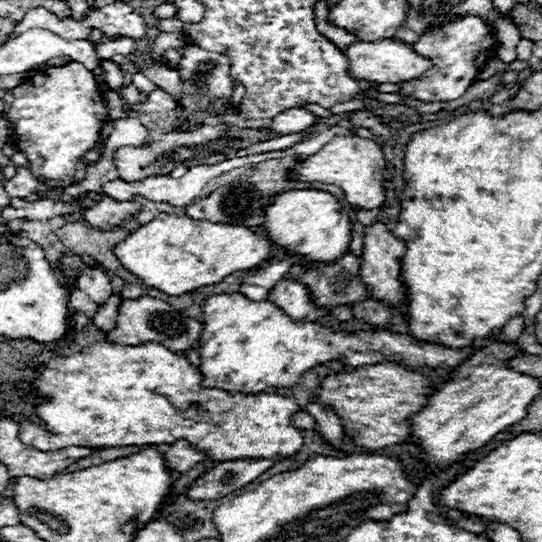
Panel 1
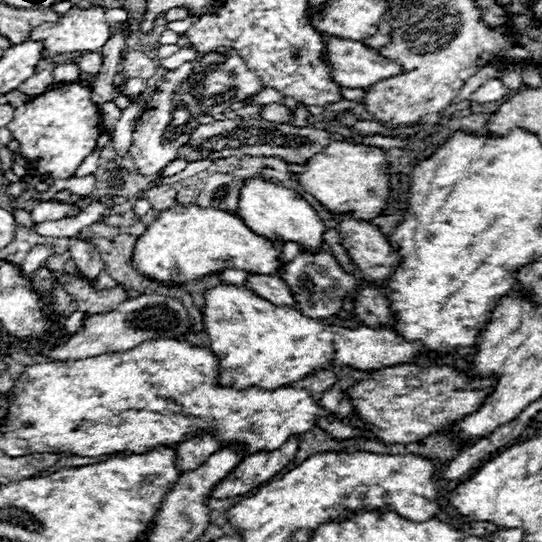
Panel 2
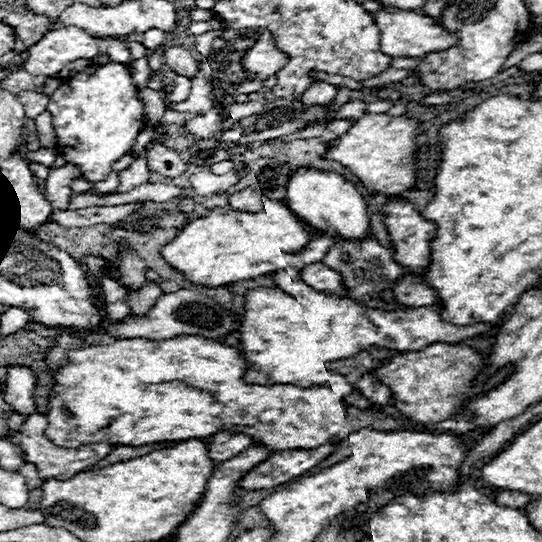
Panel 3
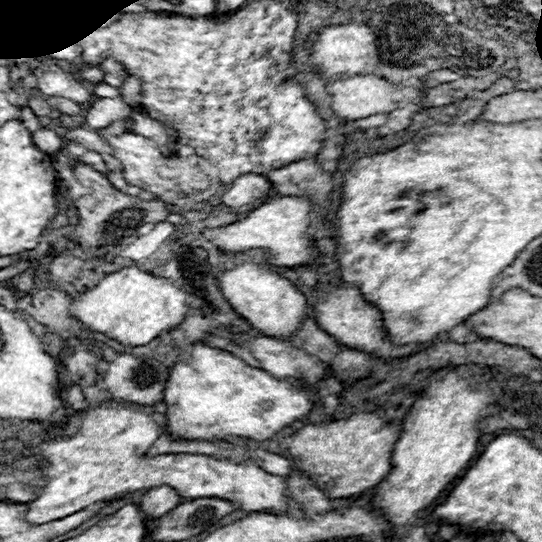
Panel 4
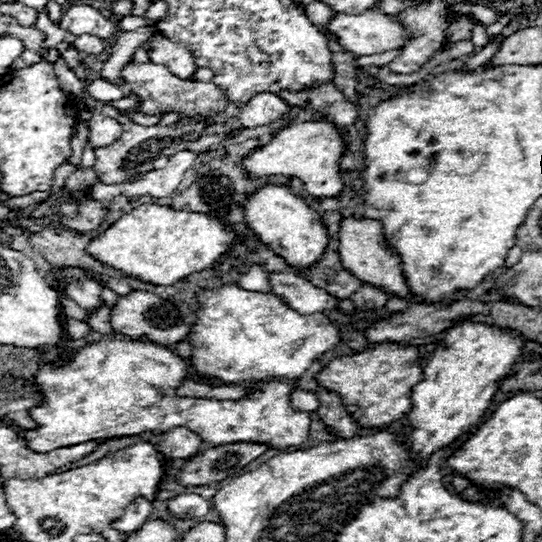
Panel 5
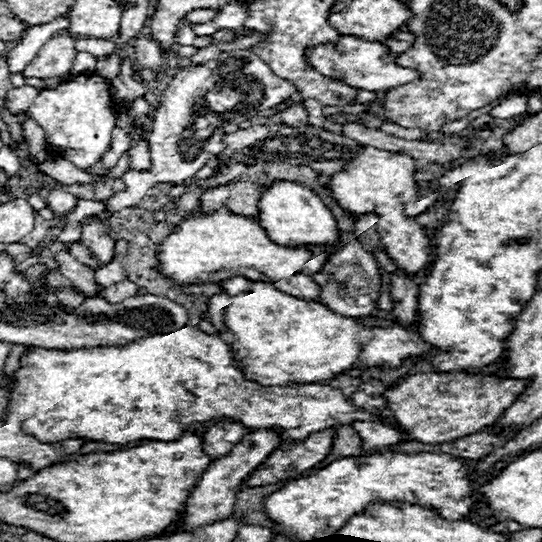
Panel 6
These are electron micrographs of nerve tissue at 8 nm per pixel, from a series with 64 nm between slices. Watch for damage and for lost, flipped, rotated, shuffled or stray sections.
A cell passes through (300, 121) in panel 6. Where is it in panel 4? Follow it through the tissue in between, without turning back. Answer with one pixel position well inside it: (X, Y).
(248, 190)

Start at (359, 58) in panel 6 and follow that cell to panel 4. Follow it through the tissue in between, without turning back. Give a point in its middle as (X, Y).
(358, 97)

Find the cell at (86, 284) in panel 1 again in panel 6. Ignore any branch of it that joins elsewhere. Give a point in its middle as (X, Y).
(94, 235)

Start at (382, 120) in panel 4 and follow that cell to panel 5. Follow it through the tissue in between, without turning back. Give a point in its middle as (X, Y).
(385, 58)

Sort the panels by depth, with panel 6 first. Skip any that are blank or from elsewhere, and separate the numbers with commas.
6, 2, 3, 1, 5, 4

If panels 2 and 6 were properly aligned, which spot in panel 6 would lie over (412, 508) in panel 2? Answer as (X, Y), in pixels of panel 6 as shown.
(439, 507)

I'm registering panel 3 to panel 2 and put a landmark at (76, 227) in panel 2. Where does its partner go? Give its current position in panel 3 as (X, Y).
(118, 217)

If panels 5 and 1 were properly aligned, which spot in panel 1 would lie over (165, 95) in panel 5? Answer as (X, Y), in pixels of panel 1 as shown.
(193, 104)

